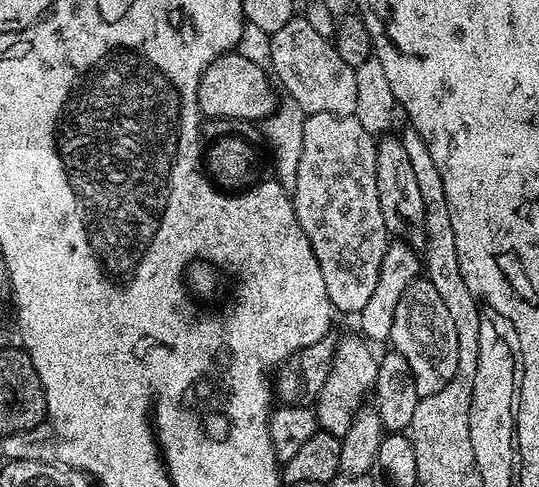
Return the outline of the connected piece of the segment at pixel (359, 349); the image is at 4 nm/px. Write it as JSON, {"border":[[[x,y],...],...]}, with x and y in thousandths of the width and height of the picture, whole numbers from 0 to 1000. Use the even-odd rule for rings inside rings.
{"border":[[[635,688],[625,698],[607,780],[581,830],[592,879],[629,897],[646,889],[646,873],[653,873],[653,864],[666,850],[664,834],[670,832],[672,817],[688,809],[701,764],[701,737],[686,723],[688,706],[677,694],[657,688]]]}

